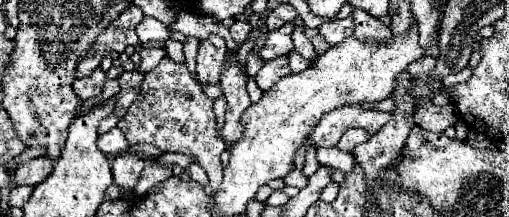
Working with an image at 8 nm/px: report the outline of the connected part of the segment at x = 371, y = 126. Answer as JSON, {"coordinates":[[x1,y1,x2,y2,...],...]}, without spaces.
{"coordinates":[[362,104,340,106,328,112,326,116,322,116,320,122,312,128,310,136,304,140,304,144,296,152,294,164,302,170,308,146,336,146,340,136,350,128,362,128,368,134,376,134,390,118,392,118,392,112,366,110]]}

